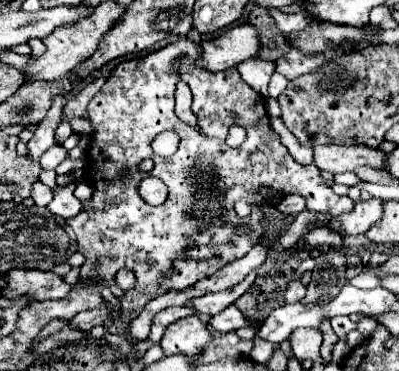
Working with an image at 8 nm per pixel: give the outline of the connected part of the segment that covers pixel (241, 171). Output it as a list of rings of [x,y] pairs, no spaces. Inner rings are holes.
[[[182,38],[146,56],[122,60],[112,68],[104,86],[100,88],[100,92],[94,94],[94,98],[88,104],[90,122],[94,126],[94,136],[90,138],[90,146],[88,146],[88,164],[90,164],[94,192],[88,200],[82,202],[84,208],[74,218],[68,218],[68,224],[76,234],[78,252],[84,254],[86,258],[86,262],[80,266],[80,280],[102,280],[112,290],[112,284],[116,284],[114,274],[120,268],[128,268],[136,274],[136,286],[130,292],[118,294],[122,302],[124,322],[132,322],[152,298],[176,288],[182,290],[190,288],[198,280],[212,276],[224,264],[234,262],[244,254],[248,254],[264,232],[262,228],[264,214],[260,202],[274,202],[288,194],[300,194],[306,198],[306,208],[310,212],[322,212],[332,216],[348,212],[354,206],[354,202],[348,196],[336,196],[326,186],[320,170],[314,164],[302,166],[288,154],[286,146],[280,142],[280,136],[270,128],[264,98],[242,80],[236,68],[224,72],[208,72],[204,68],[194,68],[194,60],[198,60],[198,46],[188,38]],[[176,58],[182,60],[180,68],[174,68]],[[180,80],[186,82],[192,90],[192,112],[196,116],[196,126],[180,122],[174,114],[174,92]],[[236,124],[246,130],[248,138],[238,150],[230,150],[224,140],[230,126]],[[164,130],[172,130],[180,136],[178,150],[170,158],[156,156],[150,146],[156,134]],[[264,136],[270,136],[268,144],[264,142]],[[144,158],[152,158],[156,162],[156,168],[150,172],[150,176],[160,178],[168,188],[168,198],[160,206],[146,204],[138,194],[138,184],[148,176],[138,170],[138,164]],[[202,172],[210,174],[210,188],[200,186],[198,176],[202,176]],[[238,200],[250,202],[252,214],[248,218],[238,218],[234,210],[234,204]],[[238,224],[250,224],[252,234],[238,236],[234,230]]]

